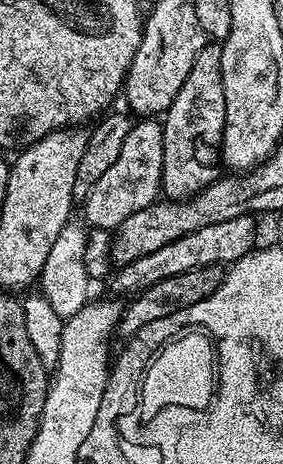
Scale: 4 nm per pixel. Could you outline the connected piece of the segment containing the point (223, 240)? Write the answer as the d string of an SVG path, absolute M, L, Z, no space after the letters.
M249 216L223 220L223 224L207 224L207 228L199 228L199 232L191 232L187 236L179 236L179 240L171 240L163 248L155 252L147 252L147 256L139 256L139 260L131 260L120 267L121 270L112 275L113 290L117 294L136 295L146 290L151 284L159 284L159 280L167 280L167 276L179 276L179 272L191 272L191 268L200 266L216 266L232 264L254 249L253 237L257 230Z

